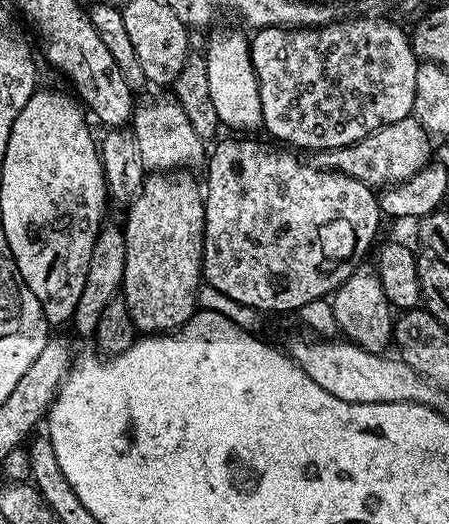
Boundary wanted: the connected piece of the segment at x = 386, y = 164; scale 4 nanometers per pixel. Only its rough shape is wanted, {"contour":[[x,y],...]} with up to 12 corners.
{"contour":[[411,115],[315,164],[370,186],[430,163],[429,133]]}

